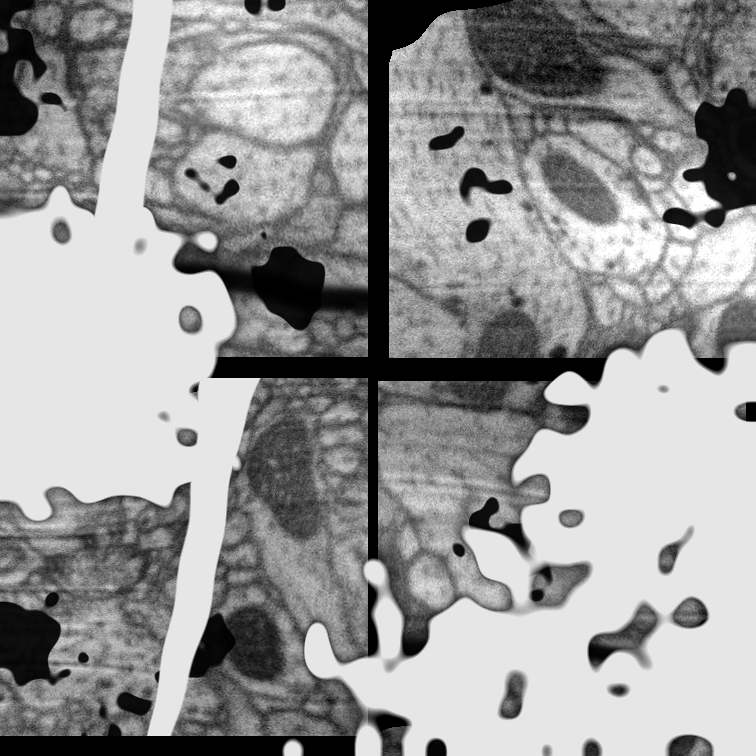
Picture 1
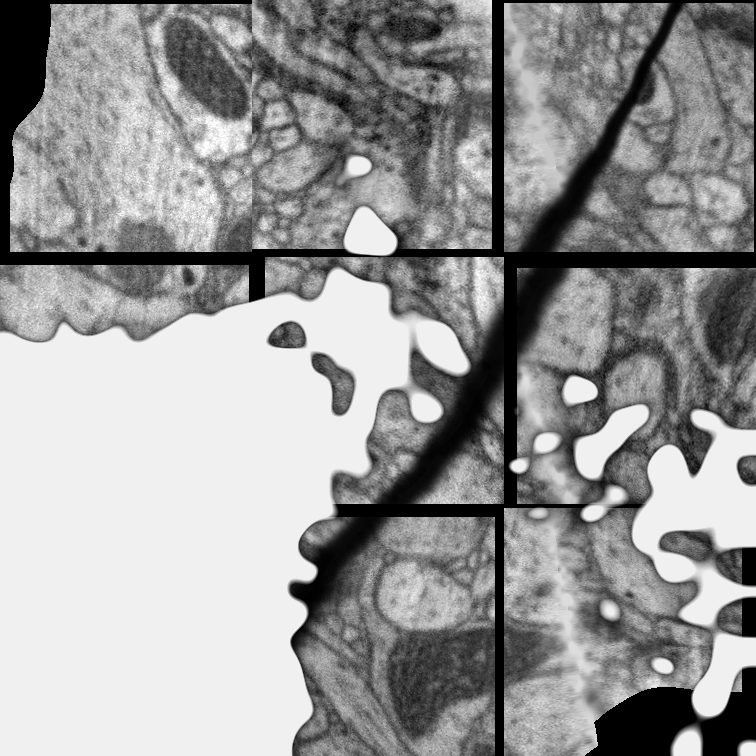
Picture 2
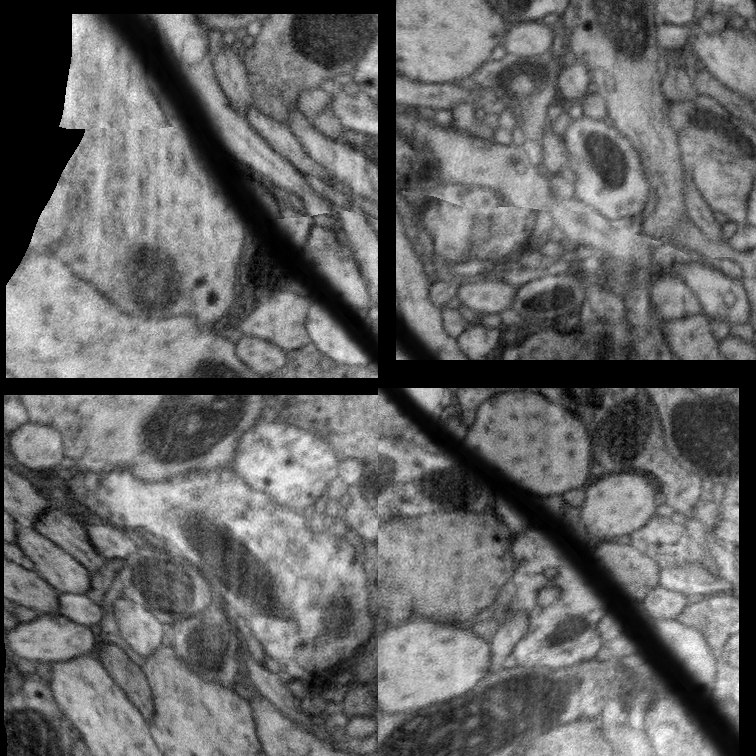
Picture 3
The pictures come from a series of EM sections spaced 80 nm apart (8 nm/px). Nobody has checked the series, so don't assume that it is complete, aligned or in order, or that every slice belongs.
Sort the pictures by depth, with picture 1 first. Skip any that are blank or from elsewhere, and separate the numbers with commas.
1, 2, 3

